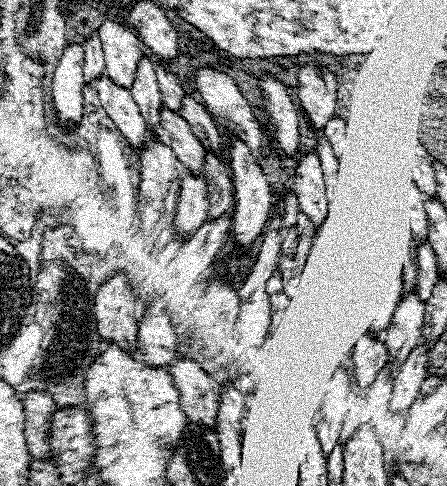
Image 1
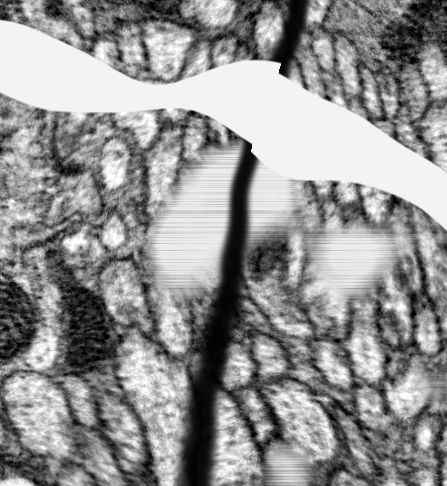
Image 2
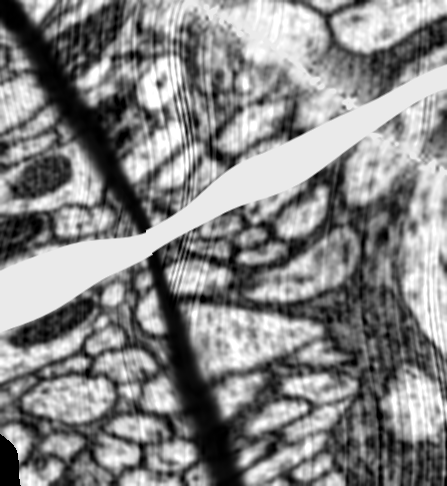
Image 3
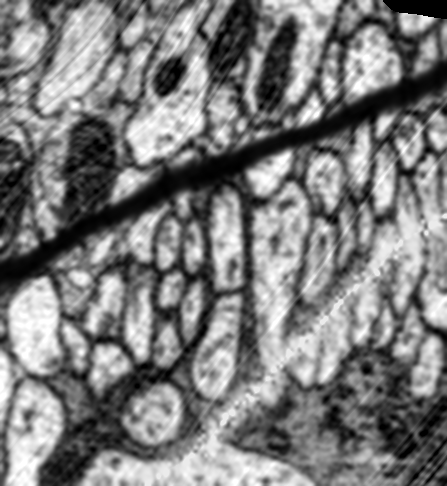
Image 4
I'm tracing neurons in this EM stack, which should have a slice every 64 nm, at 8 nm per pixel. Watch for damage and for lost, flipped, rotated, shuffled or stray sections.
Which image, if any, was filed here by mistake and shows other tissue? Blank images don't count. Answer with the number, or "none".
none

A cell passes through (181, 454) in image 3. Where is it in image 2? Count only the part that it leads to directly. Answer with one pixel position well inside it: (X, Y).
(367, 349)

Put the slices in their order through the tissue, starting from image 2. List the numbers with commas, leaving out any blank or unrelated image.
2, 1, 4, 3

